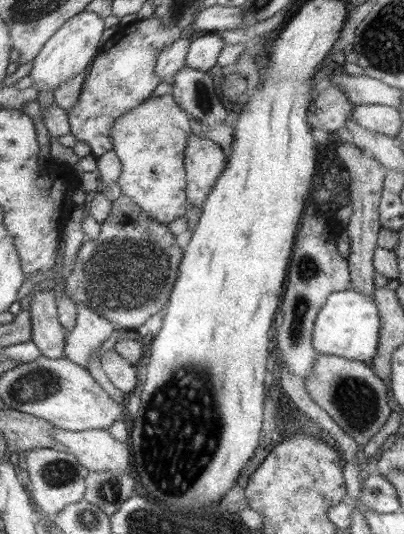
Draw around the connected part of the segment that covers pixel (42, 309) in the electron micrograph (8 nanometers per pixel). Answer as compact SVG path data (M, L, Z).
M41 289L35 292L29 302L27 315L30 325L30 341L42 357L64 358L66 341L64 329L58 322L53 291Z

